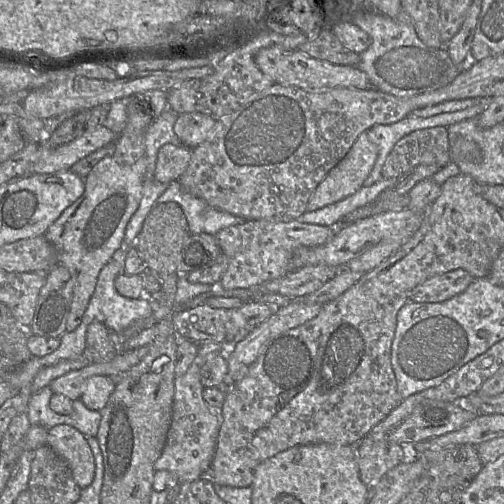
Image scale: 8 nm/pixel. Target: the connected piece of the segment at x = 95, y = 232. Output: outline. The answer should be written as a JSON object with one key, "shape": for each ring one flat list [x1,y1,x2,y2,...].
{"shape":[[145,154,132,165,120,165,111,156,100,160,84,178,85,191,83,195,67,207,43,235,57,251,58,265,66,267,74,275,75,285,65,332,74,331,81,323,89,299,94,292,100,270,123,244,126,226,136,212,142,198,146,165]]}

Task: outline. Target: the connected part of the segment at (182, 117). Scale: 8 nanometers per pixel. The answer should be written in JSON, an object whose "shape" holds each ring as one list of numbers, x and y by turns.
{"shape":[[184,113,178,115,173,130,181,145,194,149,206,140,215,123,208,115]]}

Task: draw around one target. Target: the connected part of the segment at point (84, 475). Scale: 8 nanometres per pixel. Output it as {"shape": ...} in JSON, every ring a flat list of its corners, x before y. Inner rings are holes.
{"shape":[[60,424,48,430,47,445,68,465,77,485,84,489,94,478,95,462,87,438,70,425]]}

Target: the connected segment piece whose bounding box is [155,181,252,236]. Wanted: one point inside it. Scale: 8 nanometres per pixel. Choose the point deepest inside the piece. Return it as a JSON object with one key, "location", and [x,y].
{"location":[201,218]}

